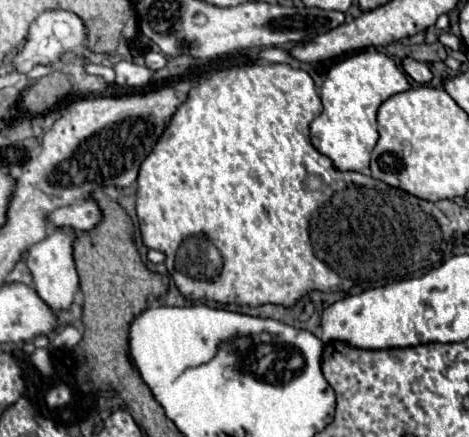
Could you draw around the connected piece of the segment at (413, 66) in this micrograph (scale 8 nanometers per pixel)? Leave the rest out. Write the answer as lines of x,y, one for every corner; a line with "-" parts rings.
404,58
404,70
418,84
430,84
432,82
432,72
430,72
428,64
424,64
424,62
416,62
416,60
410,60
410,58

